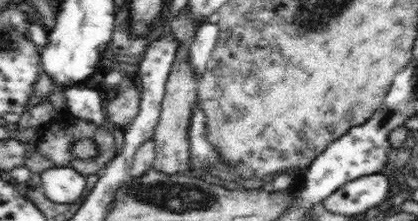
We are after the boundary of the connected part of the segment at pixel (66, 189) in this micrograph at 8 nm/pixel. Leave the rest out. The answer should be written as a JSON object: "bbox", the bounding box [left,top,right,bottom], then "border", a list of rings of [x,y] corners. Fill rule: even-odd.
{"bbox":[40,167,85,204],"border":[[[52,167],[40,174],[47,198],[59,204],[74,204],[85,192],[85,176],[71,167]]]}

